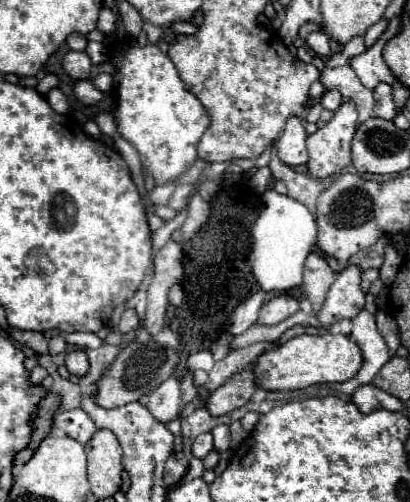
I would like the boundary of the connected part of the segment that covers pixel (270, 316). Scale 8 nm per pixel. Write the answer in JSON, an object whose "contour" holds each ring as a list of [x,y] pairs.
{"contour":[[[281,293],[261,306],[259,310],[259,324],[279,324],[281,320],[293,316],[299,310],[299,302],[295,298]]]}

